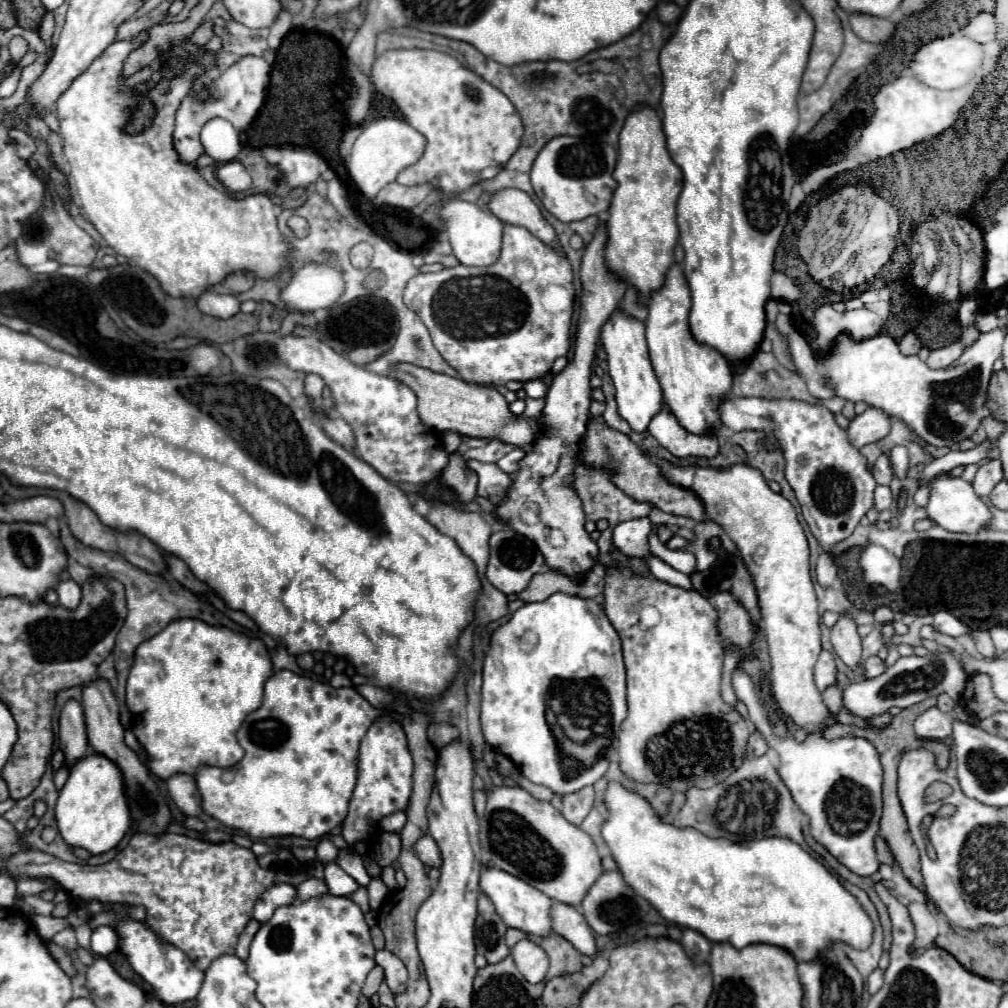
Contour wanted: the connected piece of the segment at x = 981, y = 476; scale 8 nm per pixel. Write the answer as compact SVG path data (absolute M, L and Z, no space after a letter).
M987 459L987 461L979 467L979 471L977 471L975 479L973 479L973 489L975 489L975 493L977 493L979 497L985 497L985 495L991 493L991 489L993 489L1001 479L1003 479L1001 461L999 461L999 459Z

